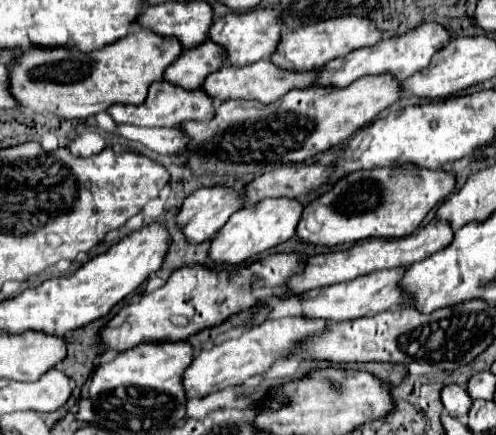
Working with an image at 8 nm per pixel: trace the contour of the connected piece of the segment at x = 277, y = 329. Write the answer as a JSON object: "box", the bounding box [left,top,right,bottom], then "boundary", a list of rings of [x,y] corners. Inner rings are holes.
{"box":[183,317,327,399],"boundary":[[[285,317],[285,319],[267,319],[261,325],[253,325],[237,339],[225,339],[211,349],[201,349],[195,359],[191,361],[189,369],[183,373],[183,387],[187,399],[191,397],[205,397],[215,391],[241,385],[251,375],[265,373],[277,359],[287,359],[289,351],[307,339],[313,333],[323,331],[327,321],[315,321],[305,317]]]}

